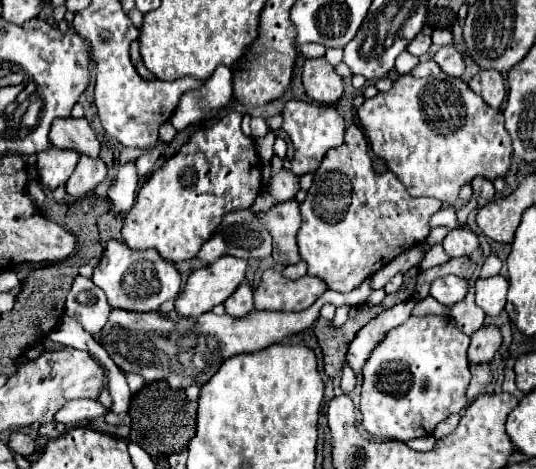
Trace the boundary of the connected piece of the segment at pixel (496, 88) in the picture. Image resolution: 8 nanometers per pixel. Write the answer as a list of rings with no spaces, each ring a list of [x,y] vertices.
[[[480,70],[470,82],[468,86],[472,88],[472,92],[476,92],[486,104],[490,104],[492,108],[500,108],[506,96],[506,86],[504,86],[504,78],[500,72],[490,72],[490,70]]]

